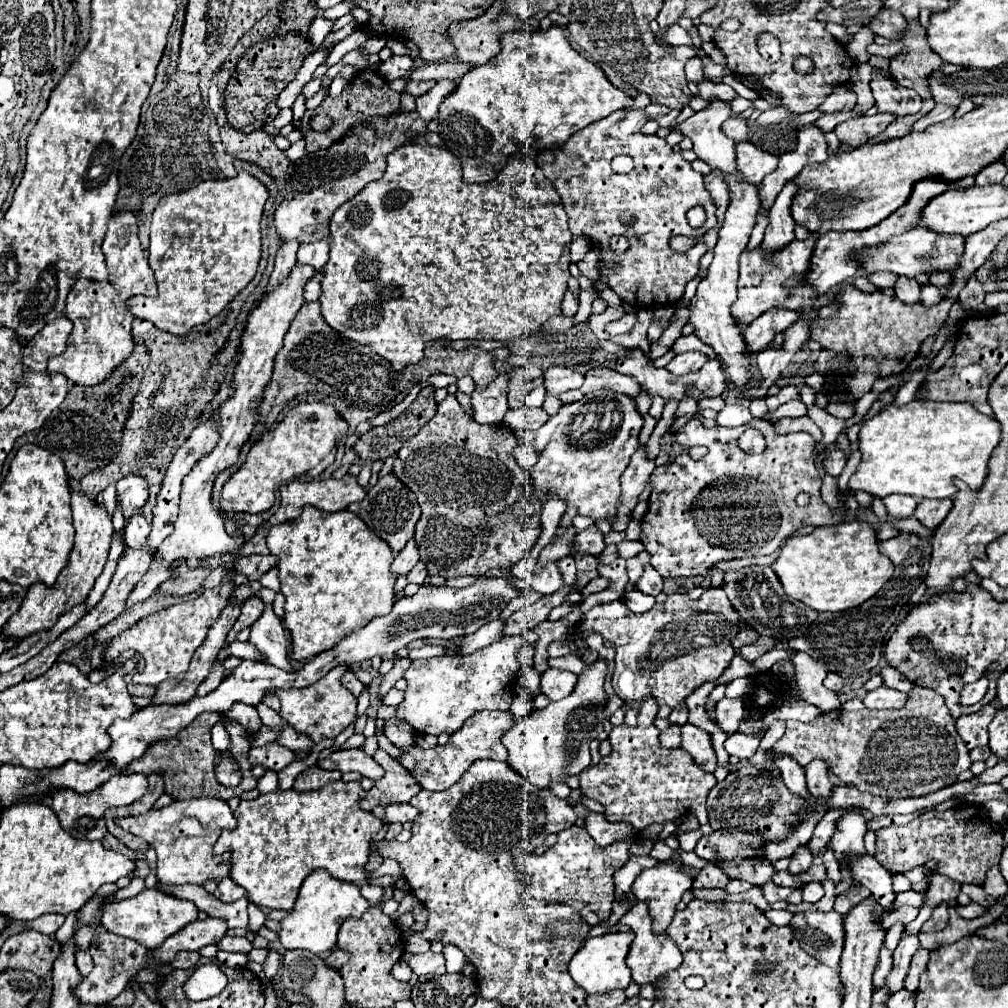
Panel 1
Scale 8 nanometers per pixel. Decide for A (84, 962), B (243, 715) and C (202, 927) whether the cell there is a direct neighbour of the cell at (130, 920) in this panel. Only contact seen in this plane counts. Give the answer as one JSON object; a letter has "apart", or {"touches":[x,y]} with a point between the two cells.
{"A":"apart","B":"apart","C":{"touches":[174,934]}}

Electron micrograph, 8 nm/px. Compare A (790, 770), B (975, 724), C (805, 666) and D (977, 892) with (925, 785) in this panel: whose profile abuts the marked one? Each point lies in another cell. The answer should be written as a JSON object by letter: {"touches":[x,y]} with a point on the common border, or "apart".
{"A":{"touches":[790,758]},"B":{"touches":[960,736]},"C":{"touches":[831,710]},"D":"apart"}

